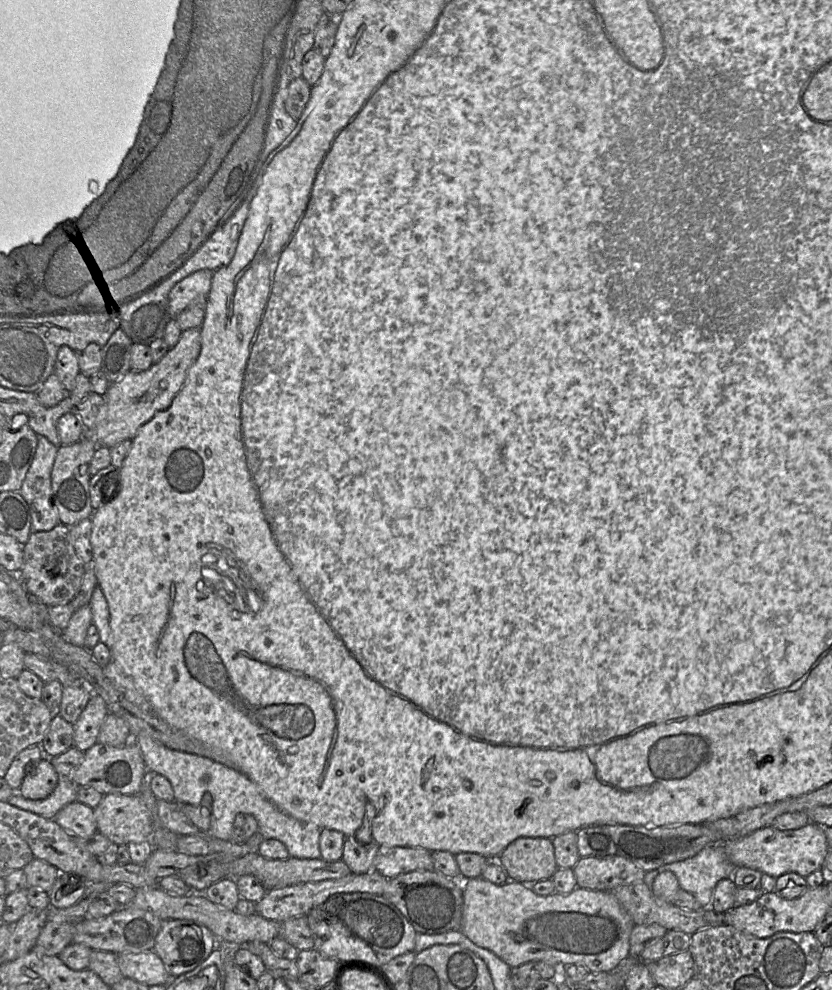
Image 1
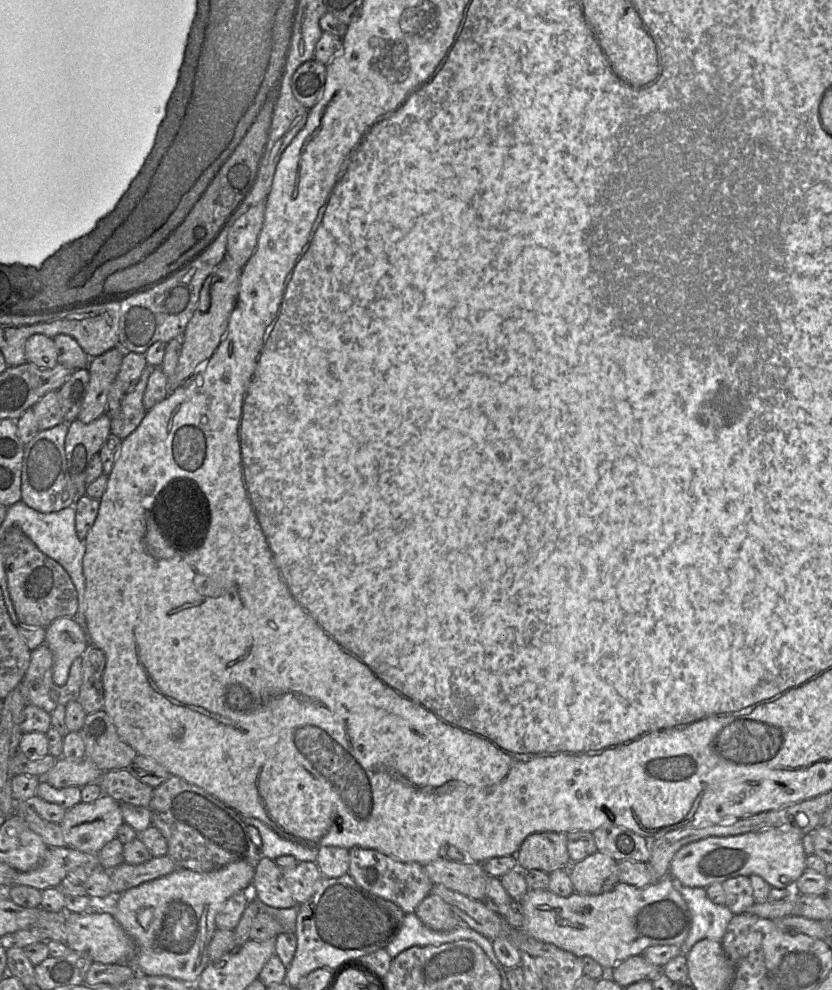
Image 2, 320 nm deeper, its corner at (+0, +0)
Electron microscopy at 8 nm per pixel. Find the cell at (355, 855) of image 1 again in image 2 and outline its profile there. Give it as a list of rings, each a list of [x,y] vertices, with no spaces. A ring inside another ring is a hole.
[[[354,847],[349,852],[348,873],[365,890],[398,905],[405,914],[415,913],[418,905],[430,894],[433,883],[423,865],[399,862],[374,849]]]

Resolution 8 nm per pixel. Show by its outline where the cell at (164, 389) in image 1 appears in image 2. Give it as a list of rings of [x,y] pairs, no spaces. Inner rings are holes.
[[[226,253],[222,262],[206,278],[200,291],[198,305],[182,335],[182,348],[176,371],[168,378],[169,393],[177,390],[189,380],[209,360],[221,343],[227,332],[231,313],[237,303],[241,274],[242,267]]]

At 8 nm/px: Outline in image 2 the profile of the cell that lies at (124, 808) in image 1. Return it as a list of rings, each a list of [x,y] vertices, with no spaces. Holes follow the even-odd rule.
[[[101,795],[93,802],[80,802],[66,810],[59,825],[67,847],[87,854],[98,854],[108,842],[116,838],[118,828],[123,823],[121,804],[110,796]]]

